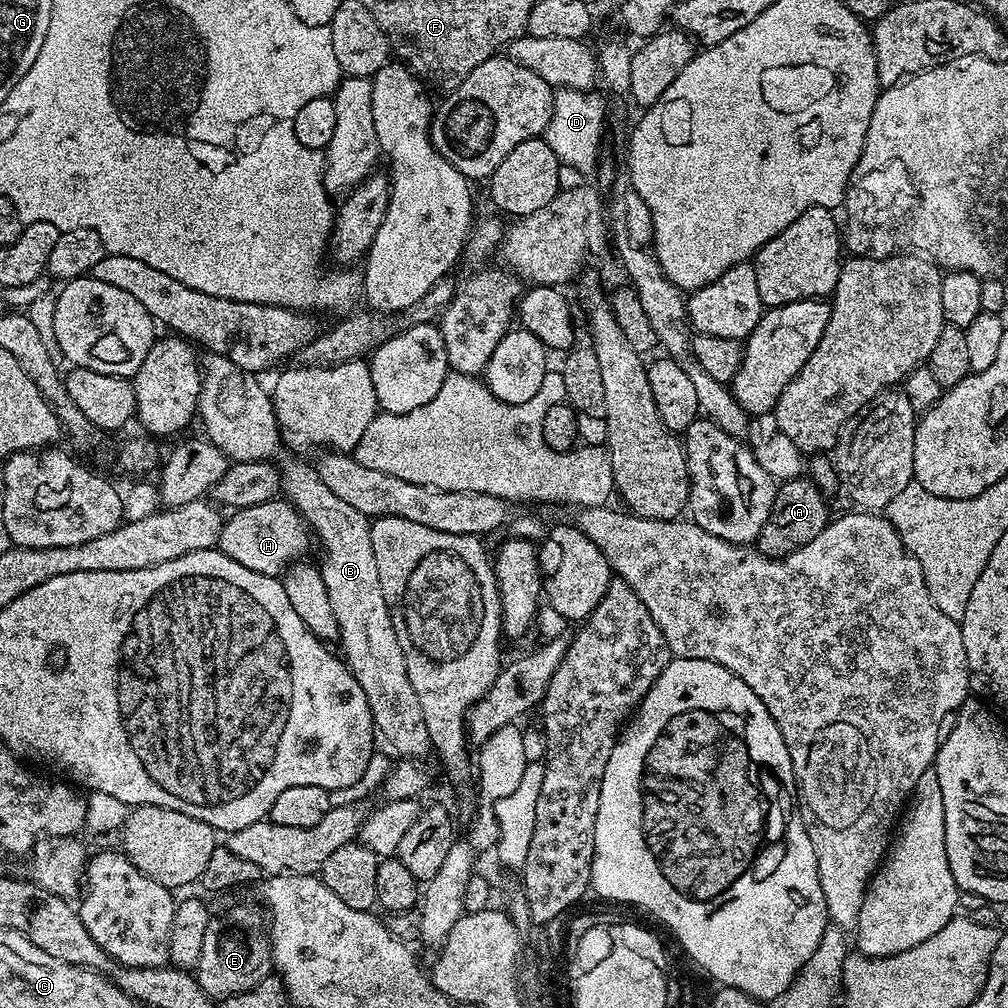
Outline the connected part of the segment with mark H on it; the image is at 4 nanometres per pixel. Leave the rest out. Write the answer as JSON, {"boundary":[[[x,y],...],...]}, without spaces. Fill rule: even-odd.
{"boundary":[[[269,502],[235,511],[231,520],[223,525],[220,538],[228,555],[248,570],[275,577],[281,575],[290,564],[303,561],[307,557],[304,555],[308,552],[308,540],[310,544],[310,529],[294,505],[289,502],[282,504],[279,508],[279,503]]]}

